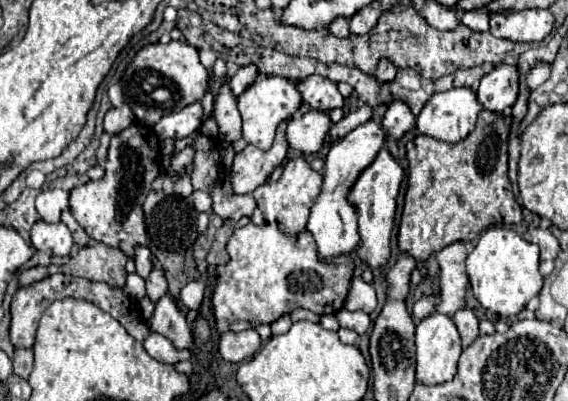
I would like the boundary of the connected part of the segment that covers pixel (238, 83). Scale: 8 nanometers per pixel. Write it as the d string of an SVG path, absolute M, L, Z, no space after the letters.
M251 63L251 65L245 65L245 67L239 67L239 71L231 77L231 89L233 89L233 95L239 97L257 77L257 67Z

